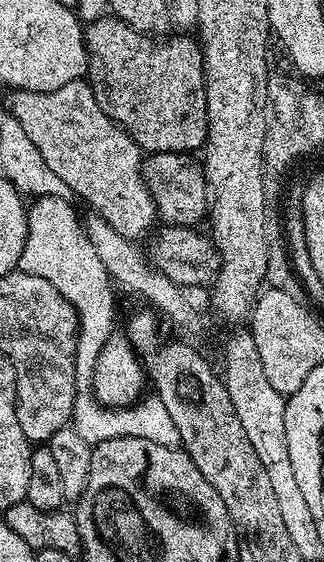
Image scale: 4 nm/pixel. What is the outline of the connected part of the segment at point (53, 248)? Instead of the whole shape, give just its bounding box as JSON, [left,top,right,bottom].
[18,196,180,448]

